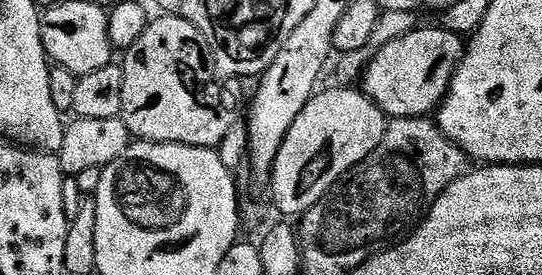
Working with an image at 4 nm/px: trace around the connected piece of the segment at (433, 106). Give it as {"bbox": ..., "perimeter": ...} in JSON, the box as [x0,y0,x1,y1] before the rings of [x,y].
{"bbox":[361,26,464,120],"perimeter":[[[420,26],[409,34],[401,34],[401,38],[393,38],[393,42],[381,46],[381,50],[374,53],[367,64],[367,69],[362,69],[361,72],[362,91],[367,93],[370,100],[375,101],[375,105],[388,118],[400,120],[410,116],[426,117],[434,113],[447,97],[447,89],[451,87],[451,79],[460,60],[463,59],[464,51],[464,37],[459,37],[457,33],[450,32],[447,28]]]}

